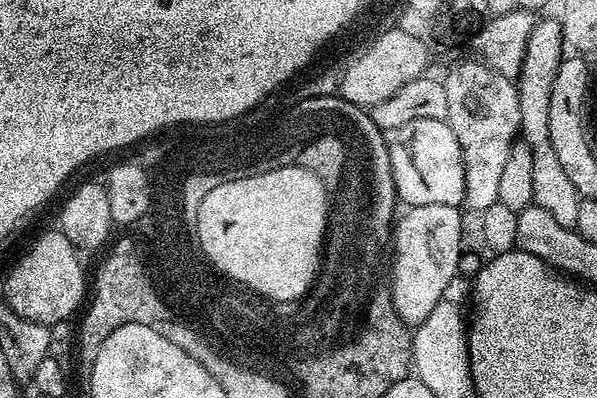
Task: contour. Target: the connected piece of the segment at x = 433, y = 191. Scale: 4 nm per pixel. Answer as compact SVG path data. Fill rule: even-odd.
M412 120L412 124L404 124L393 131L389 139L392 172L394 173L397 197L407 207L424 204L448 204L461 207L465 192L465 168L462 163L460 144L446 120Z

